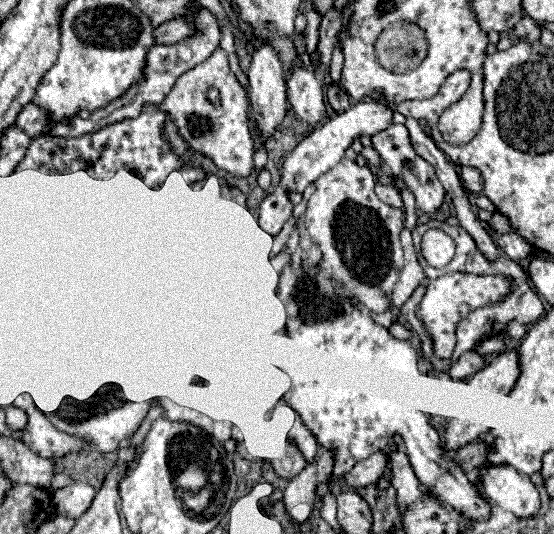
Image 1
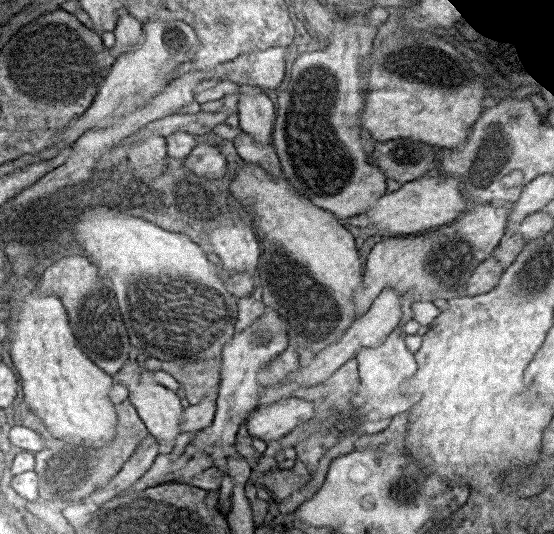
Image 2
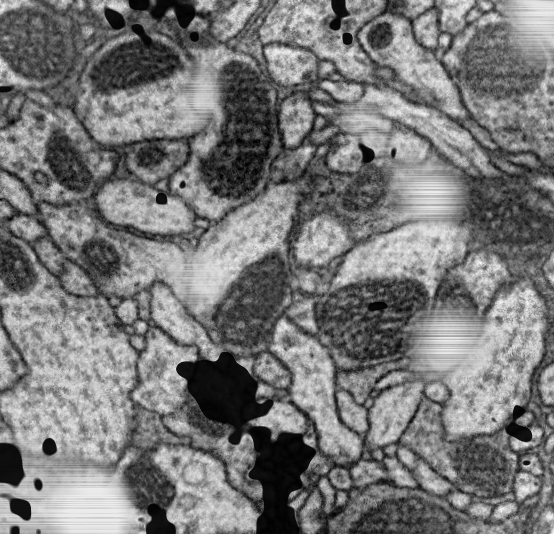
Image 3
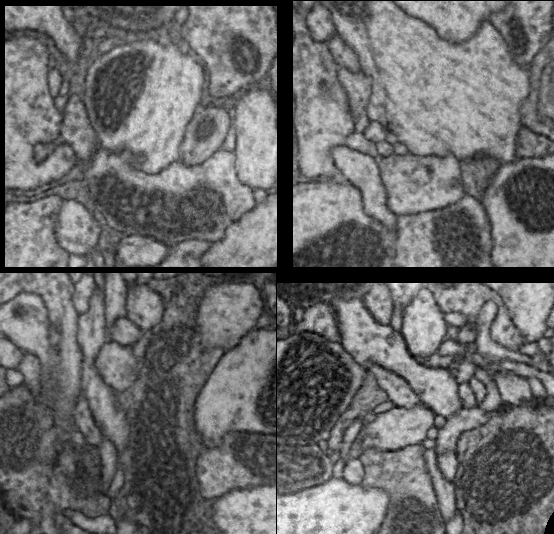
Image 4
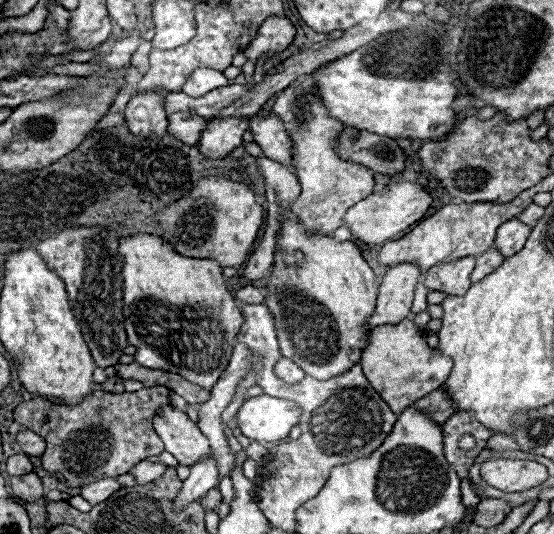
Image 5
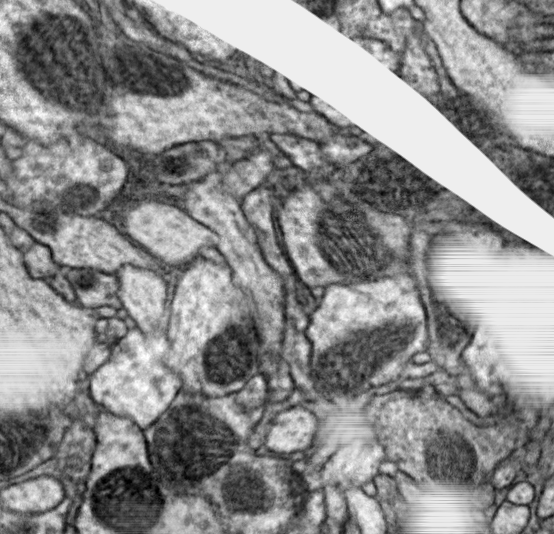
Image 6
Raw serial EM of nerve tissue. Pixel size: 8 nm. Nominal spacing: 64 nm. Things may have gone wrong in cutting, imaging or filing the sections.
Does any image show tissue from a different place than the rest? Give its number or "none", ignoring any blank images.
1

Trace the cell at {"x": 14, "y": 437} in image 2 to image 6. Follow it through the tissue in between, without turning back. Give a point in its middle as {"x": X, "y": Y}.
{"x": 503, "y": 477}

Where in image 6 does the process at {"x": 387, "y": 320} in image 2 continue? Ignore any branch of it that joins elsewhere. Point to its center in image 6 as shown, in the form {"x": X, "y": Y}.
{"x": 141, "y": 291}

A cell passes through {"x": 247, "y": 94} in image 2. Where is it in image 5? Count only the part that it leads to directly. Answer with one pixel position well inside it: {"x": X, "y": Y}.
{"x": 269, "y": 132}

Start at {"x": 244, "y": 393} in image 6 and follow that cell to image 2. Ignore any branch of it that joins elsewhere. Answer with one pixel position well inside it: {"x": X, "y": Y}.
{"x": 276, "y": 370}

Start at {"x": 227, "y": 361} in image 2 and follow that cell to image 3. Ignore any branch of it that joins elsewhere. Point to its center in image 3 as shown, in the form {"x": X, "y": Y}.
{"x": 312, "y": 390}

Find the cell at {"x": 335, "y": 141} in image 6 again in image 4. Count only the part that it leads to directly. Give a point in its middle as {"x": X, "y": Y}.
{"x": 127, "y": 333}

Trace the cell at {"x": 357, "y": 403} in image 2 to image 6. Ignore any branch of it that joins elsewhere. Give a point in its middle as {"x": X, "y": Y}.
{"x": 133, "y": 383}

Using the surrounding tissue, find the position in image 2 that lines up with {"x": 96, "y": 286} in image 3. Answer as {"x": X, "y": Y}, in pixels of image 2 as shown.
{"x": 457, "y": 286}

